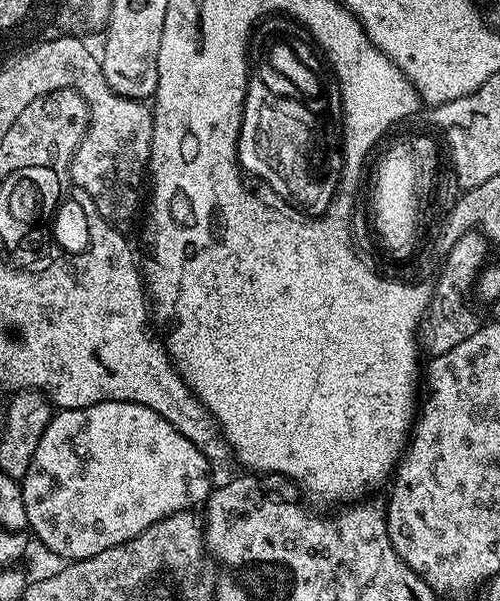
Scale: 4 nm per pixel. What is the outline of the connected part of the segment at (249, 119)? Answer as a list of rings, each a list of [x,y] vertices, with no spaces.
[[[270,16],[257,23],[250,39],[252,69],[246,83],[242,131],[238,137],[238,160],[247,175],[271,186],[292,206],[311,215],[322,214],[342,179],[342,90],[321,44],[297,22]]]

